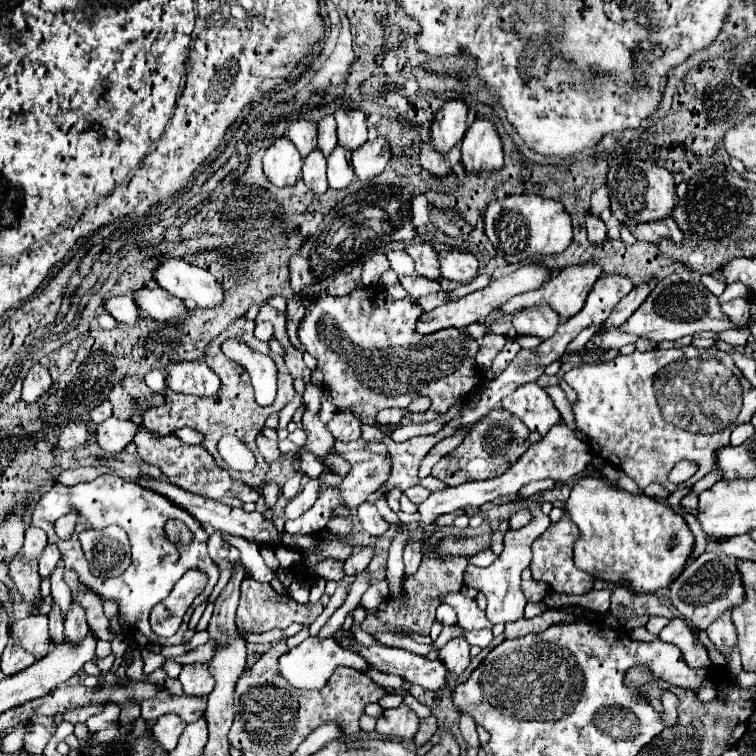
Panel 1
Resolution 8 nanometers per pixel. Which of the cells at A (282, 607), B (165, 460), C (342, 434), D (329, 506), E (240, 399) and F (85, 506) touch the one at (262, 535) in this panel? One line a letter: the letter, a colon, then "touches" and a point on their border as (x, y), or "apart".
A: apart
B: touches (190, 491)
C: apart
D: touches (298, 534)
E: apart
F: touches (170, 502)

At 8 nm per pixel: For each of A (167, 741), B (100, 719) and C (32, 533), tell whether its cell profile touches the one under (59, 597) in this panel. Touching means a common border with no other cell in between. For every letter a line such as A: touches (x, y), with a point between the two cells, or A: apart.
A: apart
B: apart
C: apart

